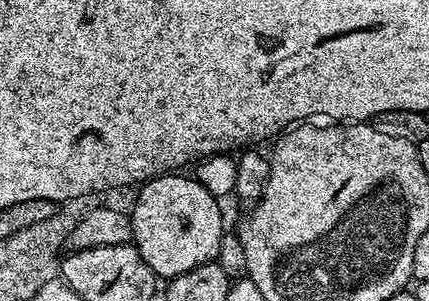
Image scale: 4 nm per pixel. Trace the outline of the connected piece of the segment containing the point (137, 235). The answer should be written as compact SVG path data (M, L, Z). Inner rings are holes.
M187 173L158 175L144 182L131 213L131 238L145 265L164 280L212 262L225 234L220 200Z

